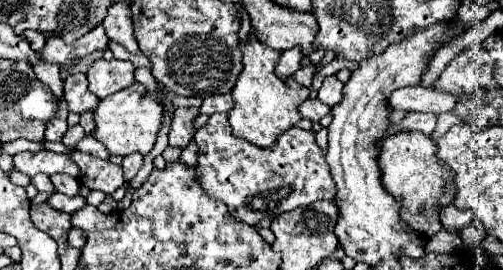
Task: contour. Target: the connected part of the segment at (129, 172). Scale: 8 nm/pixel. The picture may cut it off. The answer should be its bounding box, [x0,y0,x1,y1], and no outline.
[122,153,144,183]

